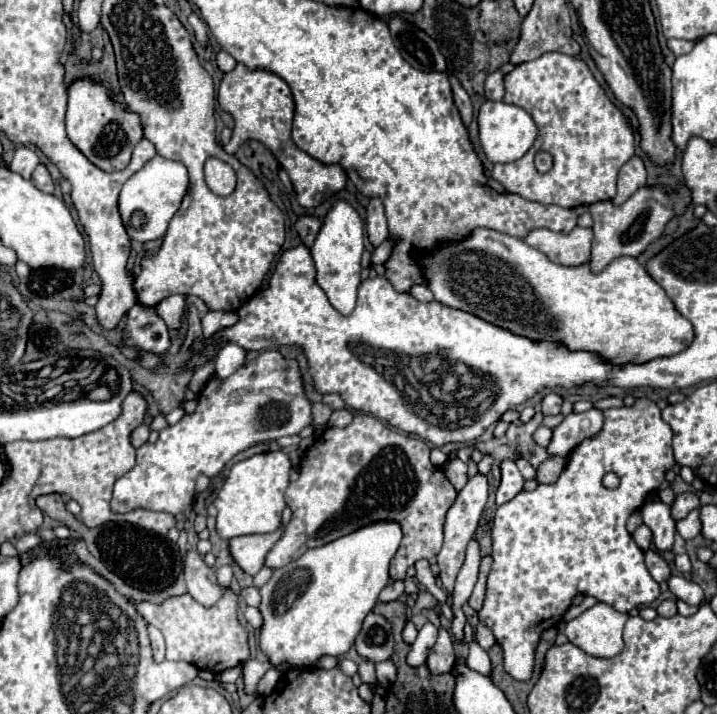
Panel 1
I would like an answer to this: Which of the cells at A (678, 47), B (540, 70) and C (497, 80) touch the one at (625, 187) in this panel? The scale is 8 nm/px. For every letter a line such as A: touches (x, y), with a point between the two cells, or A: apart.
A: apart
B: touches (617, 177)
C: apart

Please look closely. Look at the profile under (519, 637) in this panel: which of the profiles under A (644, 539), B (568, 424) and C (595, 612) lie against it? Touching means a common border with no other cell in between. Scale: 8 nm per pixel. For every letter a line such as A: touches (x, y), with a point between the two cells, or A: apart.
A: touches (636, 543)
B: touches (589, 437)
C: touches (613, 607)

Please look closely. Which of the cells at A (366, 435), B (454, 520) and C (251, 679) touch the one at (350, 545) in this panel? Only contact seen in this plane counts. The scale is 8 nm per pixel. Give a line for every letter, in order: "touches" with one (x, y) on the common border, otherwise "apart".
A: touches (351, 533)
B: apart
C: touches (264, 674)

